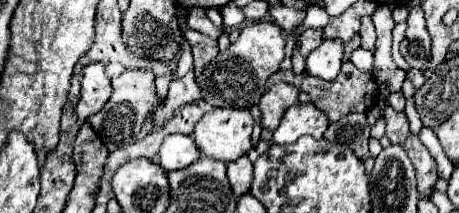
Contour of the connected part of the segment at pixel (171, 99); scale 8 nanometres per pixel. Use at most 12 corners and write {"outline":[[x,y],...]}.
{"outline":[[195,74],[175,78],[153,126],[165,124],[173,112],[201,98]]}

